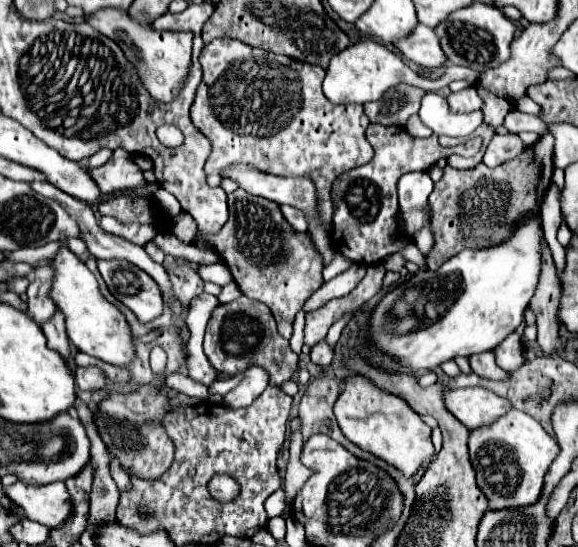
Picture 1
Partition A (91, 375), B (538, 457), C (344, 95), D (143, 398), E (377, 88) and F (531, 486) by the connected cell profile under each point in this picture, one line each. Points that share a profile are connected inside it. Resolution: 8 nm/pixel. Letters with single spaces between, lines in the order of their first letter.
A
B F
C E
D

